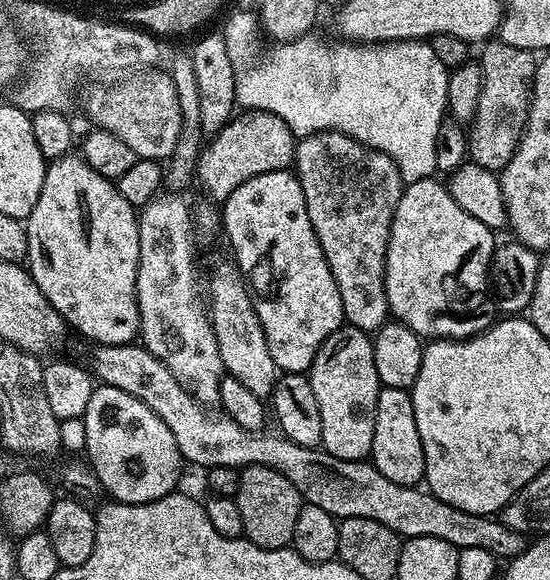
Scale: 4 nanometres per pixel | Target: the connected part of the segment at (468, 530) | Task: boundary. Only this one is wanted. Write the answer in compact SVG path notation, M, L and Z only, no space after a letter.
M142 344L99 346L96 351L95 366L93 365L94 377L104 386L121 388L121 392L129 392L129 396L141 400L141 404L148 406L162 420L165 428L169 428L169 432L173 432L173 440L177 440L179 453L186 461L188 458L189 461L203 466L202 468L268 466L281 472L290 480L293 488L297 488L297 492L302 496L306 505L325 508L325 512L329 512L337 520L344 518L377 520L404 539L416 538L417 536L437 536L437 540L449 540L449 544L458 546L460 550L485 548L489 552L493 552L496 560L510 560L521 556L524 552L525 535L509 528L503 521L496 520L486 514L474 514L473 512L465 512L461 508L453 508L453 504L445 504L445 500L436 498L426 489L393 484L393 480L385 480L385 476L381 476L381 472L377 472L377 468L371 465L370 461L346 462L340 458L334 458L332 454L322 448L299 446L297 443L282 436L276 436L274 433L271 435L247 431L238 426L232 418L226 416L210 418L207 415L210 413L205 412L204 407L200 406L181 388L181 384L177 384L177 380L169 372L169 368L165 368L162 360L153 357L147 351L147 347Z

